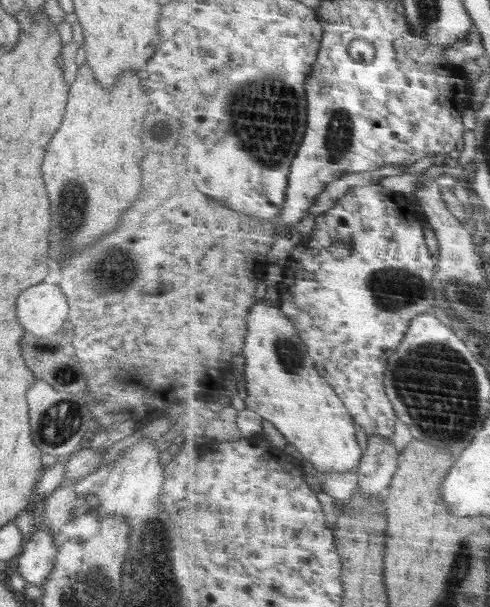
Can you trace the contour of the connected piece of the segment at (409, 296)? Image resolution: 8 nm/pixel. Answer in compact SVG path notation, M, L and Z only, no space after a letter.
M377 183L369 186L355 186L350 192L346 193L346 196L338 200L332 210L317 215L315 222L311 241L302 244L302 248L300 248L300 252L304 252L305 249L307 255L292 256L294 262L302 264L302 270L306 268L308 272L286 272L292 278L286 278L286 284L282 282L278 286L278 292L282 299L282 309L290 318L294 319L296 328L299 328L300 334L308 343L308 348L312 358L316 361L320 374L328 379L328 382L336 389L336 392L339 392L339 395L344 399L347 407L351 410L352 416L355 418L358 428L359 426L365 428L369 436L380 435L392 439L397 431L398 416L396 416L396 410L394 410L395 404L387 393L386 378L389 360L403 343L403 340L407 338L413 320L421 314L433 312L435 310L434 304L436 304L434 295L438 276L438 257L429 249L427 243L426 220L420 213L420 209L411 201L411 197L404 193L399 194L398 192L390 191Z

